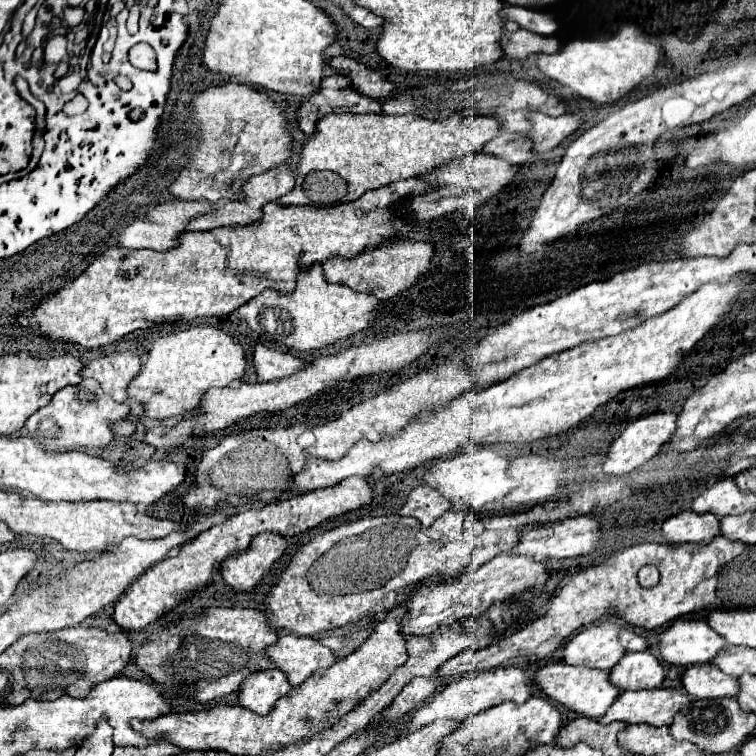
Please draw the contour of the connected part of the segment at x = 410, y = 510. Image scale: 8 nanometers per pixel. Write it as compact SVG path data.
M419 486L411 490L411 494L407 496L407 502L397 510L397 514L413 516L425 528L429 528L447 510L449 510L449 502L445 498L439 498L439 494L435 494L433 490L427 490L427 486Z

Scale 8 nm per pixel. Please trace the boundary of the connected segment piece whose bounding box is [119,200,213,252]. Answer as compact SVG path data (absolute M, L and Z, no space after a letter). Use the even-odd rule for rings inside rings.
M173 200L173 202L165 202L159 206L153 206L145 218L135 220L133 224L129 224L123 234L119 236L121 246L125 248L149 248L155 252L165 252L171 250L179 244L179 234L187 232L187 224L189 220L201 216L201 214L209 214L213 210L211 202L185 202L185 200Z

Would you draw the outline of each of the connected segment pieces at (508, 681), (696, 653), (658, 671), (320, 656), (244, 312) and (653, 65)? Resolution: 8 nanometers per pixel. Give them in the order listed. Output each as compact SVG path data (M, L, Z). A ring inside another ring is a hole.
M507 666L507 668L497 668L497 670L485 670L479 674L467 674L461 680L455 680L447 684L443 690L439 690L427 704L423 704L413 718L409 720L409 726L405 728L405 734L411 734L439 718L449 718L463 722L473 714L479 714L483 710L489 710L491 706L497 706L501 702L515 702L521 704L531 696L531 686L525 682L525 674L519 668Z
M675 620L659 636L661 658L673 666L711 662L725 644L703 620Z
M645 650L645 652L627 652L609 670L609 680L619 690L659 688L663 678L665 678L665 670L649 650Z
M283 634L275 644L263 650L273 666L287 674L293 686L303 684L315 670L335 664L335 654L311 636Z
M311 266L299 274L295 292L275 294L265 290L259 298L253 298L247 306L241 306L237 312L245 318L251 330L263 334L267 340L287 346L289 350L319 350L333 346L339 340L353 336L369 328L377 318L379 302L373 294L355 292L343 284L331 284L325 278L321 266ZM275 318L277 318L277 338L275 338Z
M623 26L609 40L573 40L557 54L539 54L537 66L549 78L573 88L583 98L597 104L607 104L619 100L637 88L643 80L651 78L659 66L659 60L659 48L641 30L635 26Z

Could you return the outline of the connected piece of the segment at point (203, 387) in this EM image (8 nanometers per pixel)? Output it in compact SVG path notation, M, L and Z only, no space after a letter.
M195 326L159 338L149 352L147 364L127 388L127 394L143 408L145 416L163 420L199 408L203 394L209 388L223 388L235 380L241 380L245 372L245 350L237 340L219 328Z

